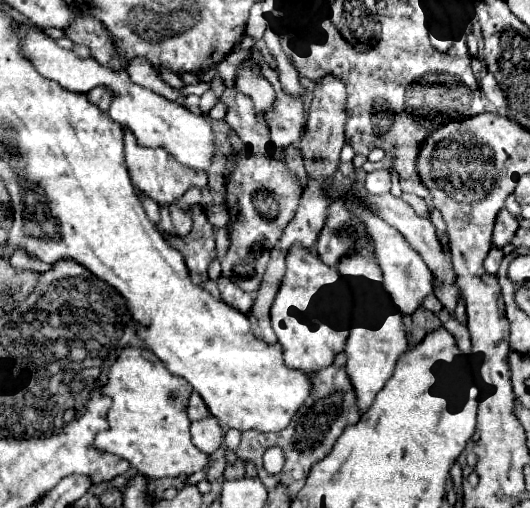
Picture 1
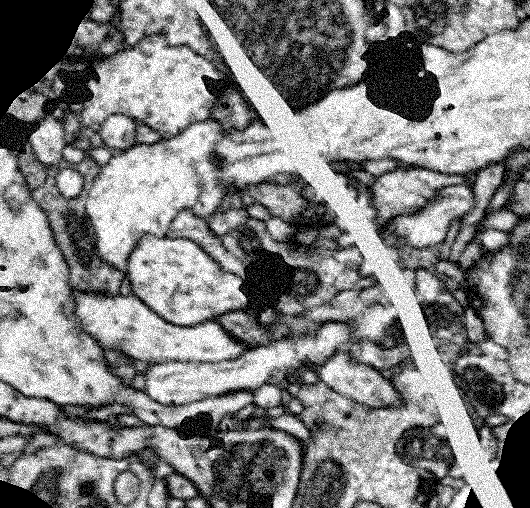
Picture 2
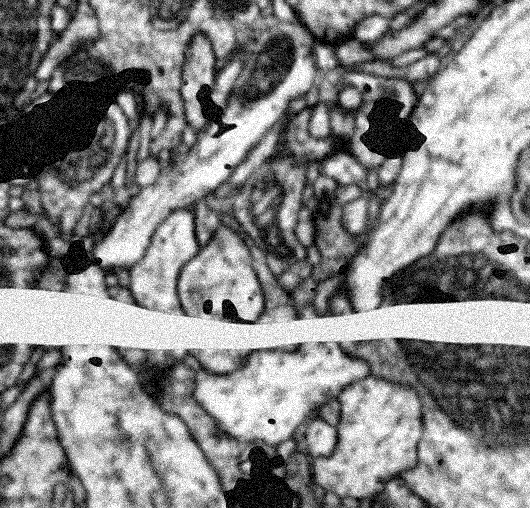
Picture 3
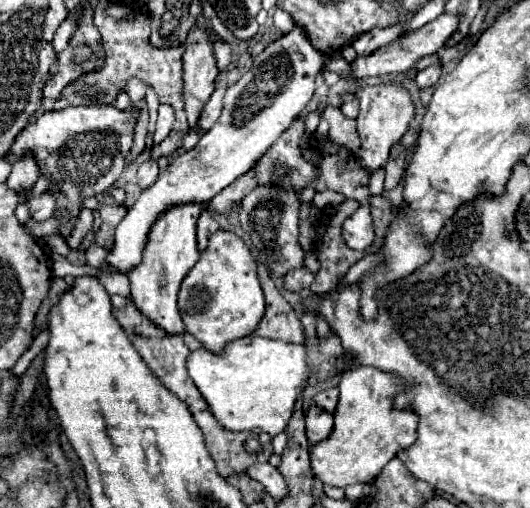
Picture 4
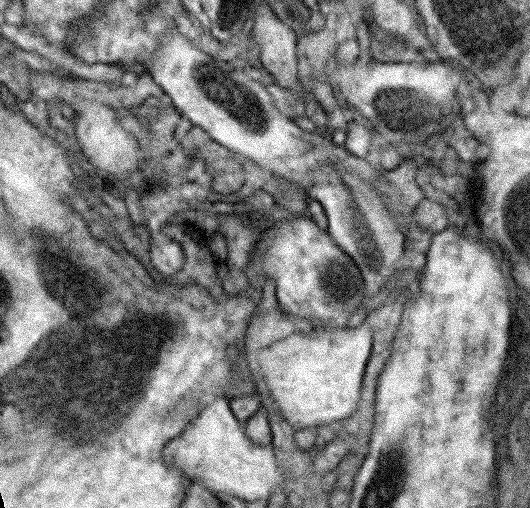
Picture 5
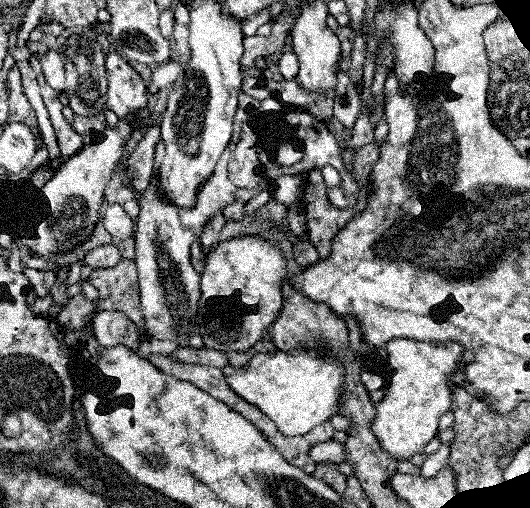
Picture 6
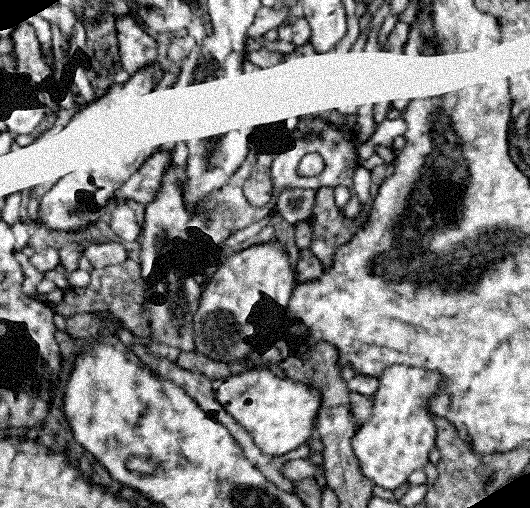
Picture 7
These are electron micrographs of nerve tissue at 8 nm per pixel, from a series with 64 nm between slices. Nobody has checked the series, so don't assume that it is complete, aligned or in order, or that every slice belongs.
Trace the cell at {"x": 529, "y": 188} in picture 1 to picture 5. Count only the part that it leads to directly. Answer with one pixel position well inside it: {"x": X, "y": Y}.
{"x": 508, "y": 97}

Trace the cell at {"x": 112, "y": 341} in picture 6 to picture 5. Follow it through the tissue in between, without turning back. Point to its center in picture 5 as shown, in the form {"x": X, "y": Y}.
{"x": 429, "y": 219}

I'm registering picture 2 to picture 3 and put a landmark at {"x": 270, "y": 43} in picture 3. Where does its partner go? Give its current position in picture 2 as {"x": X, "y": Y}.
{"x": 448, "y": 328}

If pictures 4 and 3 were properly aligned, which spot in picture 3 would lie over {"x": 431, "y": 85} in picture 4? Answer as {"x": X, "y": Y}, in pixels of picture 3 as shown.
{"x": 430, "y": 70}

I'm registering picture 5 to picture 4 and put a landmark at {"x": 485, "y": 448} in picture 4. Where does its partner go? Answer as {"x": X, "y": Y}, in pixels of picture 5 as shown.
{"x": 102, "y": 499}

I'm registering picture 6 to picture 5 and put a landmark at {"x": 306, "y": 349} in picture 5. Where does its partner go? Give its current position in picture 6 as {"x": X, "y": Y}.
{"x": 291, "y": 355}

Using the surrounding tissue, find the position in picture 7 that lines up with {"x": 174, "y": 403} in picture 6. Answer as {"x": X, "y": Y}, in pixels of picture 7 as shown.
{"x": 164, "y": 411}

